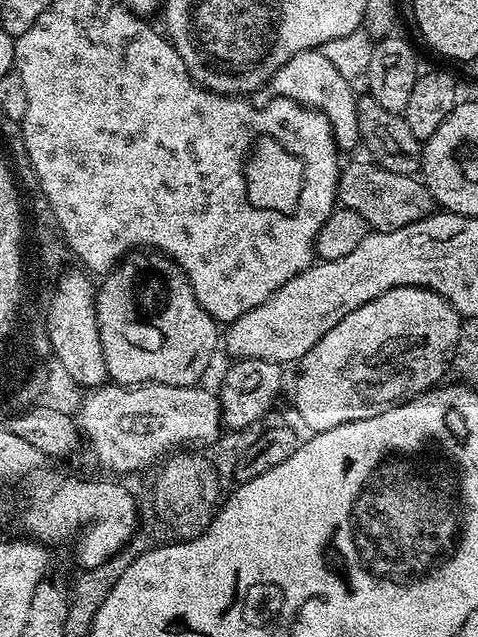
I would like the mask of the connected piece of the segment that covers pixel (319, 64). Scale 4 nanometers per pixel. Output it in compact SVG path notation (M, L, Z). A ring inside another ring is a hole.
M318 49L297 52L287 64L272 75L265 88L268 93L271 92L276 97L295 99L301 105L318 110L327 116L332 126L333 138L340 151L345 152L360 145L357 96L352 90L354 87Z

